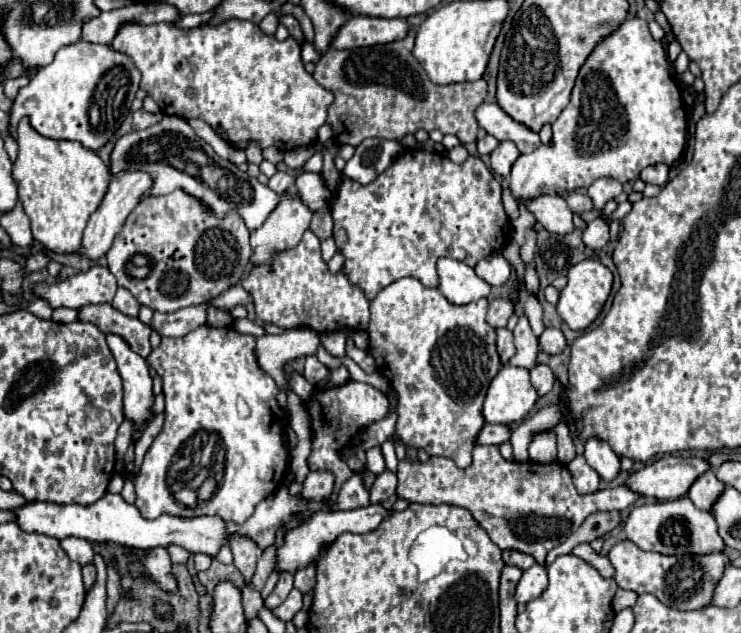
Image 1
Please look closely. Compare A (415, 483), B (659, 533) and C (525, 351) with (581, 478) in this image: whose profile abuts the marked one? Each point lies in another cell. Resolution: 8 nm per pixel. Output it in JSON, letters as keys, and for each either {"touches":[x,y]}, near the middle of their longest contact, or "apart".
{"A":{"touches":[574,484]},"B":"apart","C":"apart"}

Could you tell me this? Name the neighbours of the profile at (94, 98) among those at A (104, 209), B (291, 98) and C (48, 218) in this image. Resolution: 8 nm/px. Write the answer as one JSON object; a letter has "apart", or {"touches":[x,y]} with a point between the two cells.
{"A":"apart","B":{"touches":[132,61]},"C":{"touches":[50,137]}}

